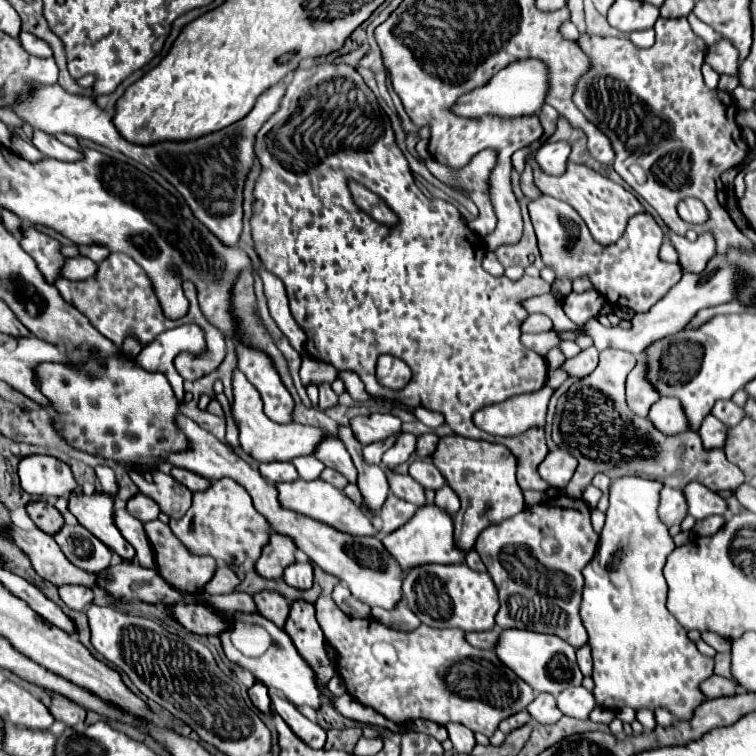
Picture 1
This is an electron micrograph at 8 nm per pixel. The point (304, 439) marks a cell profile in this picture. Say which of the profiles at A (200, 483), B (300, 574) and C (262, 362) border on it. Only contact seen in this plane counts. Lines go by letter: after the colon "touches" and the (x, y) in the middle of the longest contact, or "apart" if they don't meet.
A: apart
B: apart
C: touches (261, 399)

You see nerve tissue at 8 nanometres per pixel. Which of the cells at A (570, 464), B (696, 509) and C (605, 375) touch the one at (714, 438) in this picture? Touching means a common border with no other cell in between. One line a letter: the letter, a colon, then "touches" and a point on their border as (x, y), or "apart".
A: apart
B: apart
C: touches (703, 446)

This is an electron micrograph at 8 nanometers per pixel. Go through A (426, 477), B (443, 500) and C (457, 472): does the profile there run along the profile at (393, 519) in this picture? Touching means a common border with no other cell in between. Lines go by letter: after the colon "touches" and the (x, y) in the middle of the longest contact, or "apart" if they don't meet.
A: apart
B: apart
C: apart

